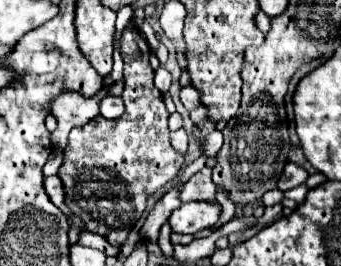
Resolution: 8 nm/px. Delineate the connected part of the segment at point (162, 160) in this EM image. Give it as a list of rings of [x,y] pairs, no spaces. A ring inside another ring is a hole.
[[[133,18],[121,34],[121,56],[125,62],[125,90],[121,96],[125,102],[125,112],[121,120],[105,120],[103,116],[95,116],[91,122],[73,128],[69,134],[69,144],[63,152],[63,166],[57,172],[65,186],[65,204],[69,206],[69,210],[83,218],[85,226],[91,232],[101,234],[115,248],[121,248],[127,240],[129,230],[137,224],[145,210],[147,198],[159,188],[163,188],[167,182],[175,180],[175,176],[183,168],[185,158],[169,142],[169,112],[163,104],[163,94],[153,84],[153,68],[149,64],[151,48],[145,42],[145,36],[135,26]]]

